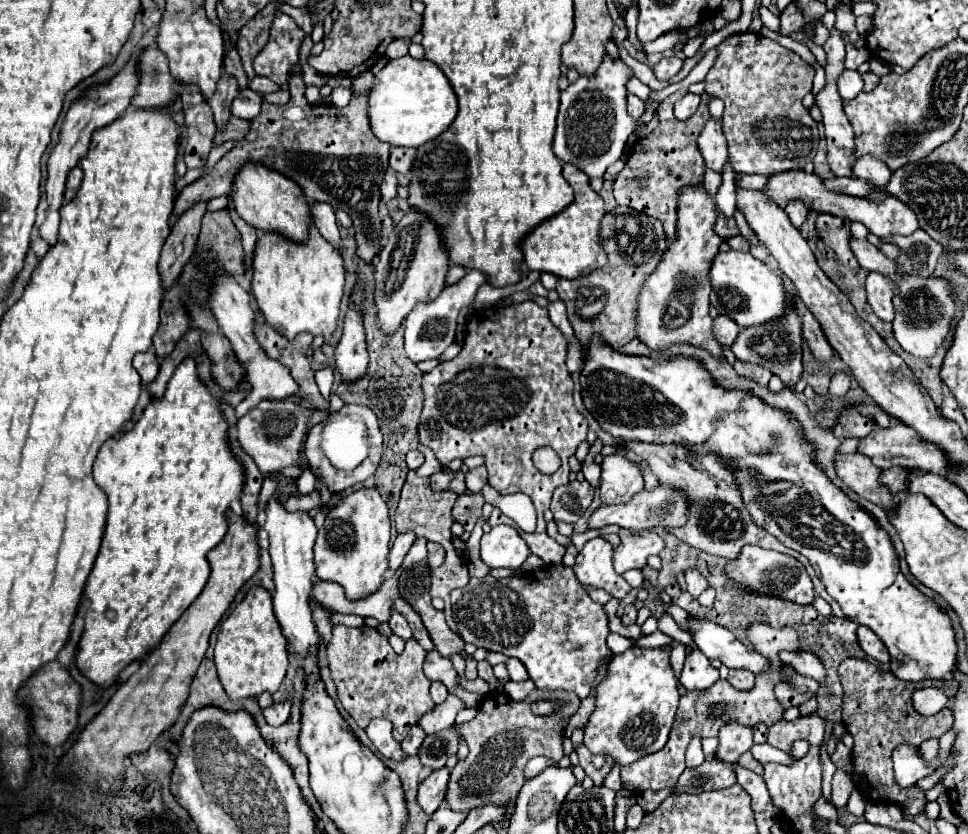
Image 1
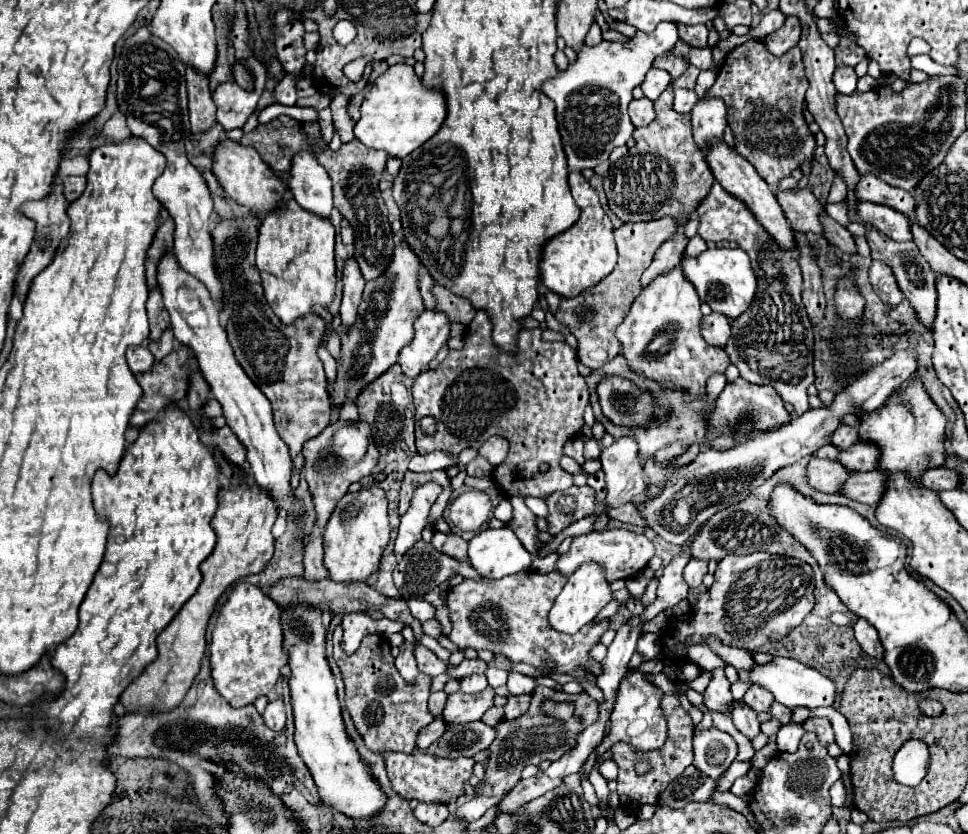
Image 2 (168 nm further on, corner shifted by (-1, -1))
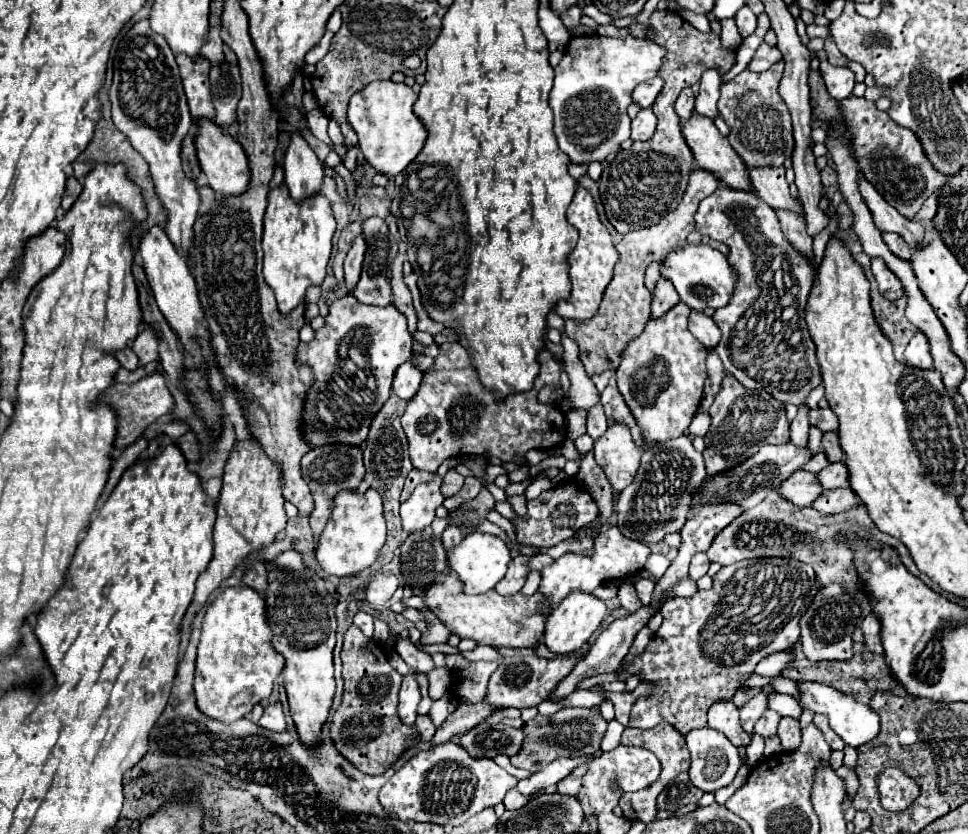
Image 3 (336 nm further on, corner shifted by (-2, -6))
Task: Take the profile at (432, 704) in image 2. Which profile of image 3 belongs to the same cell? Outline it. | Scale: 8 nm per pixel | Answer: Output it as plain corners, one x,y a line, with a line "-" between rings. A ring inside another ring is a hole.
419,715
415,723
417,723
417,729
421,731
421,741
427,743
427,741
433,737
433,731
435,731
435,723
433,723
433,719
431,719
429,715

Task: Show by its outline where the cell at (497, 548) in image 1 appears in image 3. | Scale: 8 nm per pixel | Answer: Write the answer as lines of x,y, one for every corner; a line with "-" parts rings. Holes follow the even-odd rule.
479,531
467,535
461,541
461,545
453,547
453,551
449,551
447,555
449,555
449,567
465,583
465,593
469,595
479,595
479,593
487,593
489,589
493,589
505,577
507,567
511,563
509,547
499,537
489,535
489,533
479,533

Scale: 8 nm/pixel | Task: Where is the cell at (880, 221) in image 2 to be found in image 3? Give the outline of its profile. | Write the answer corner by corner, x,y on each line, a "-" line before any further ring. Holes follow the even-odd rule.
883,233
883,241
887,243
887,247
897,255
897,257
901,257
901,259
911,259
911,249
909,249
909,245
897,235
897,233

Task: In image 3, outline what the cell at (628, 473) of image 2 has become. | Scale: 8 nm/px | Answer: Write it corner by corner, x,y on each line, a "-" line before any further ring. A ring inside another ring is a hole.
611,425
607,433
595,441
595,461
605,471
613,491
621,493
637,475
643,447
635,445
625,425

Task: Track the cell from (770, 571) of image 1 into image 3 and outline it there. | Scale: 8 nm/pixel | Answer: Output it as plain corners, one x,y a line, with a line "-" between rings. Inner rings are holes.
763,559
761,563
733,563
721,567
713,577
709,591
697,591
693,597
667,599
661,607
663,625
653,635
653,641
635,661
619,675
625,681
629,675
639,673
641,679
655,683
649,697
635,701
631,709
629,725
637,729
651,729
661,721
671,723
677,731
687,735
691,729
703,729
707,725
707,709
717,699
731,699
733,693
743,685
743,679
753,673
755,665
775,653
791,649
799,641
799,621
807,613
813,597
817,595
815,571
811,565
797,563
795,559

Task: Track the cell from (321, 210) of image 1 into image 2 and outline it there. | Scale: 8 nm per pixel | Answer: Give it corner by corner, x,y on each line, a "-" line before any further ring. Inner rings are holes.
300,152
296,158
292,158
292,170
288,172
286,188
304,210
324,218
330,216
332,182
312,152

